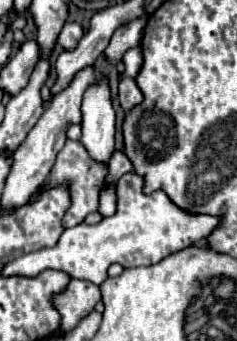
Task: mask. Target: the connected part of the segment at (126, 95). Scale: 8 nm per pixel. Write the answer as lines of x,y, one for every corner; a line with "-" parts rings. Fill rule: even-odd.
124,76
124,78
120,80
118,98
120,98
120,104
122,104
122,108
124,108
126,112
128,112
130,108
134,108
136,104
142,102
142,92
140,92
140,88
138,88
138,84
136,84
134,78

